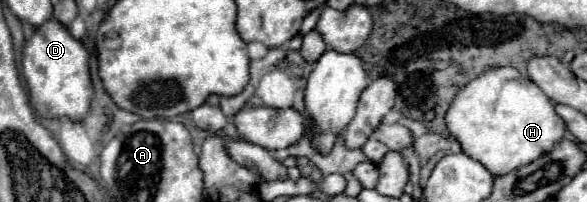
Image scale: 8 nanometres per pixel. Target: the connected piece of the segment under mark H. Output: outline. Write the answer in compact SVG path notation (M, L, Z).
M497 67L469 81L455 95L445 123L459 139L463 151L475 161L481 161L493 175L505 175L537 161L537 157L549 153L565 133L565 123L555 113L551 99L515 67Z

